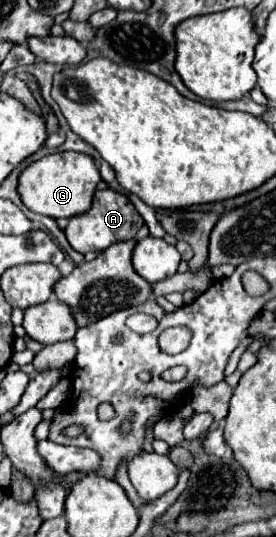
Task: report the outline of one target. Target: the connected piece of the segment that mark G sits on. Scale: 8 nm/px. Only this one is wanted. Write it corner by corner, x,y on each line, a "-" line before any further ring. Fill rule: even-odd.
75,151
51,153
35,161
21,173
19,195
25,207
29,207
33,213
41,213
53,219
59,217
69,219
91,207
91,199
99,181
101,181
99,169
95,167
95,161
89,155
75,153

